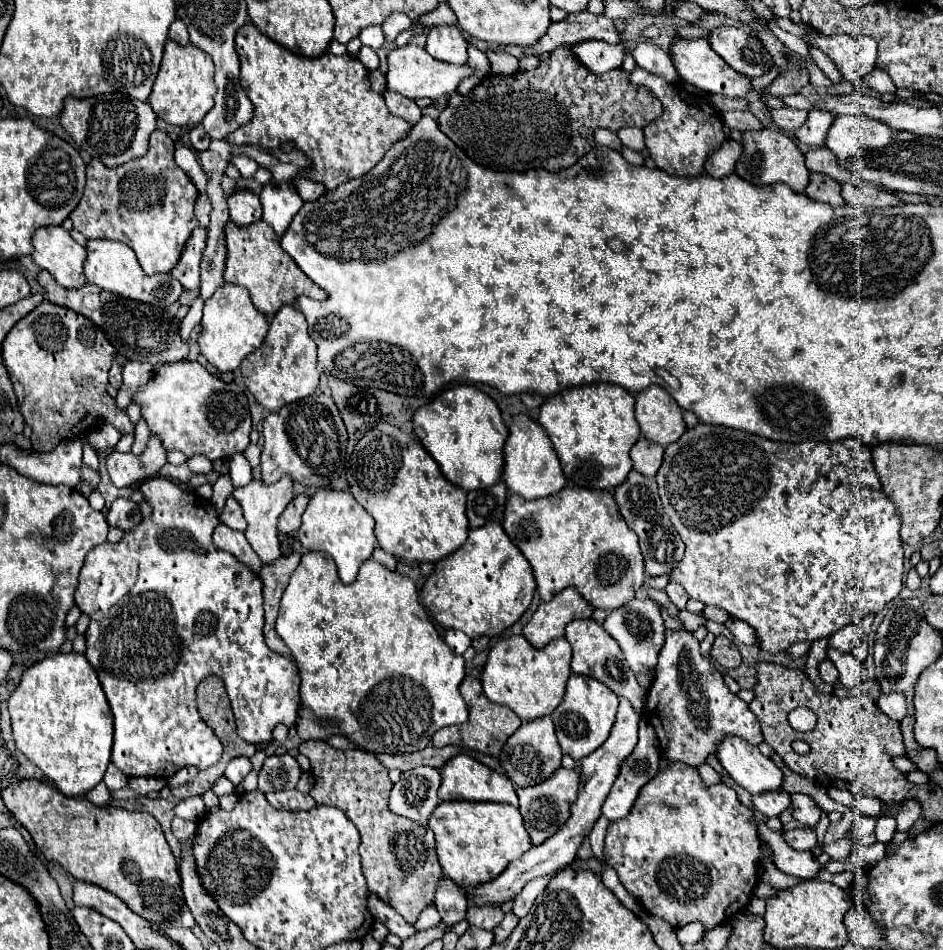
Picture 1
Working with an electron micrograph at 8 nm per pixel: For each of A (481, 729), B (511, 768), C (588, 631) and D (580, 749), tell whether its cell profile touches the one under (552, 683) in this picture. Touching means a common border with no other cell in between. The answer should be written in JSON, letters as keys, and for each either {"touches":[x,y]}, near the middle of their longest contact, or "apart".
{"A":{"touches":[497,703]},"B":{"touches":[536,718]},"C":{"touches":[571,653]},"D":{"touches":[563,696]}}

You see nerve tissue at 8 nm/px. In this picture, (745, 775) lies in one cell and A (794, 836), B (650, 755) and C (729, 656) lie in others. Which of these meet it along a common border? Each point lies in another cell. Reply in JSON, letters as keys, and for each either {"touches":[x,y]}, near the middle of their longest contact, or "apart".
{"A":"apart","B":"apart","C":"apart"}

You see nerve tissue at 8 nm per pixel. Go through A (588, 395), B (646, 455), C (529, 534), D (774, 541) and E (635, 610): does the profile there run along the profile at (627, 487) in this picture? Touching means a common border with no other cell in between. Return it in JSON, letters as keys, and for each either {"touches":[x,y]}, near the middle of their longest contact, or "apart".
{"A":{"touches":[624,480]},"B":{"touches":[642,474]},"C":{"touches":[631,530]},"D":{"touches":[671,524]},"E":"apart"}

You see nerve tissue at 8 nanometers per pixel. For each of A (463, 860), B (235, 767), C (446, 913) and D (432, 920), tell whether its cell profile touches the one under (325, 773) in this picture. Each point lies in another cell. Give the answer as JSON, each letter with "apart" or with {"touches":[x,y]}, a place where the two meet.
{"A":{"touches":[436,851]},"B":"apart","C":{"touches":[437,890]},"D":{"touches":[421,912]}}

